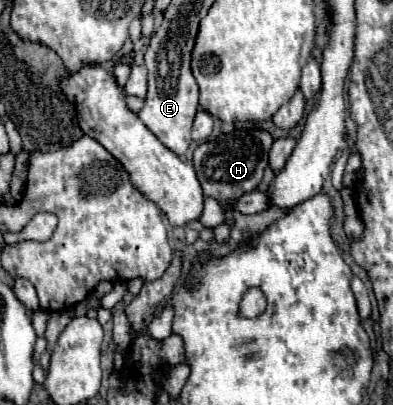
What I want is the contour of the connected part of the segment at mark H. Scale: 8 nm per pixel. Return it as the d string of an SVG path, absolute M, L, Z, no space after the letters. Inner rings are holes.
M236 129L232 133L220 135L210 143L202 143L194 151L194 169L198 181L204 189L204 197L212 197L222 205L226 211L228 203L234 203L248 191L254 191L262 181L262 173L268 167L268 153L274 139L268 131L260 129Z

